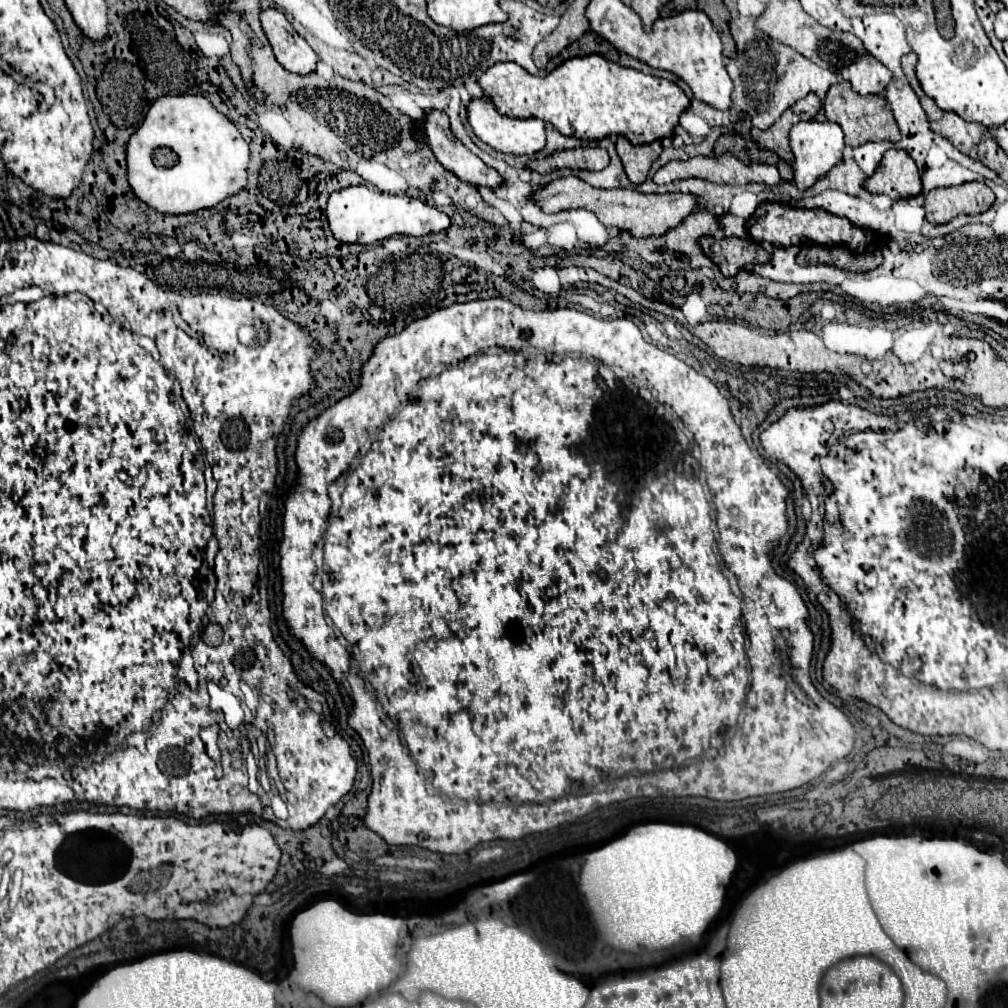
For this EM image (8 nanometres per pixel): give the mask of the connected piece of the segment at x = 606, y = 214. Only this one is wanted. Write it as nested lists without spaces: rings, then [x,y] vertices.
[[[576,176],[560,178],[560,180],[554,180],[546,186],[542,186],[540,190],[534,192],[534,202],[544,212],[586,208],[586,210],[594,212],[608,230],[622,230],[622,232],[632,234],[634,238],[666,234],[668,228],[680,224],[682,218],[686,218],[698,206],[698,200],[690,194],[642,194],[642,192],[630,190],[630,188],[600,190],[600,188],[592,188],[590,184],[582,182]]]

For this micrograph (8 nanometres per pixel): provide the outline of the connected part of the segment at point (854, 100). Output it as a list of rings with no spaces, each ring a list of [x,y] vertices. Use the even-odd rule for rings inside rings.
[[[838,82],[836,86],[830,86],[824,100],[824,110],[826,110],[828,122],[834,122],[844,130],[846,144],[852,148],[862,146],[866,142],[880,142],[880,140],[898,142],[900,140],[900,130],[892,116],[890,104],[882,96],[874,96],[874,94],[860,96],[852,92],[850,82]]]

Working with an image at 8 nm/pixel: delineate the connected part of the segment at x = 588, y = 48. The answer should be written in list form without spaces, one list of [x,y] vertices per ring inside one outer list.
[[[588,30],[580,40],[576,40],[574,44],[570,44],[562,54],[560,54],[560,60],[570,60],[570,58],[576,58],[576,56],[588,56],[588,54],[600,54],[604,58],[608,58],[610,62],[616,62],[618,60],[618,50],[602,40],[598,34],[594,34],[592,30]]]

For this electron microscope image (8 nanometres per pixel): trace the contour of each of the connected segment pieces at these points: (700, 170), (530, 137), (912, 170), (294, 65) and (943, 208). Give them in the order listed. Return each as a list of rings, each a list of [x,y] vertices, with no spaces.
[[[728,152],[722,154],[720,158],[696,156],[696,158],[690,158],[690,160],[684,160],[684,162],[672,160],[654,174],[656,184],[670,184],[670,182],[678,182],[678,180],[688,180],[688,178],[704,178],[708,182],[728,182],[732,186],[742,186],[742,184],[748,184],[748,182],[764,182],[768,186],[780,184],[780,174],[778,174],[776,166],[768,166],[768,164],[750,164],[750,166],[746,166]]]
[[[474,98],[468,104],[468,122],[474,130],[474,134],[488,144],[490,148],[494,148],[496,152],[502,154],[512,154],[512,156],[532,156],[536,152],[540,152],[546,144],[546,132],[544,132],[544,122],[536,120],[536,118],[528,118],[528,120],[520,120],[520,118],[508,118],[508,116],[500,116],[496,106],[492,106],[490,100],[486,98]]]
[[[888,150],[874,172],[864,184],[872,194],[886,194],[892,200],[912,198],[922,194],[920,172],[914,160],[904,150]]]
[[[266,8],[260,12],[262,30],[274,50],[276,60],[290,72],[310,74],[316,68],[318,56],[308,46],[308,42],[292,28],[288,18],[276,10]]]
[[[966,182],[952,188],[936,188],[926,196],[926,220],[946,224],[958,214],[982,214],[994,204],[994,192],[984,182]]]

